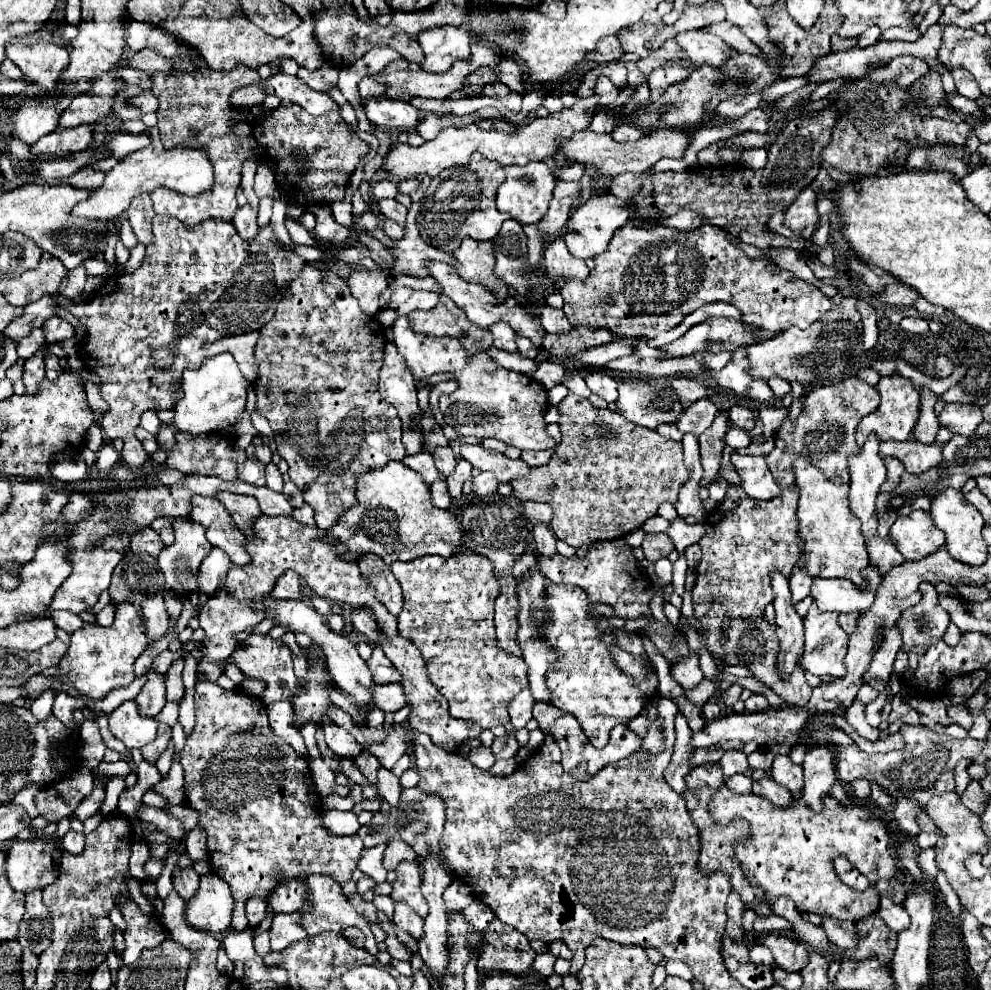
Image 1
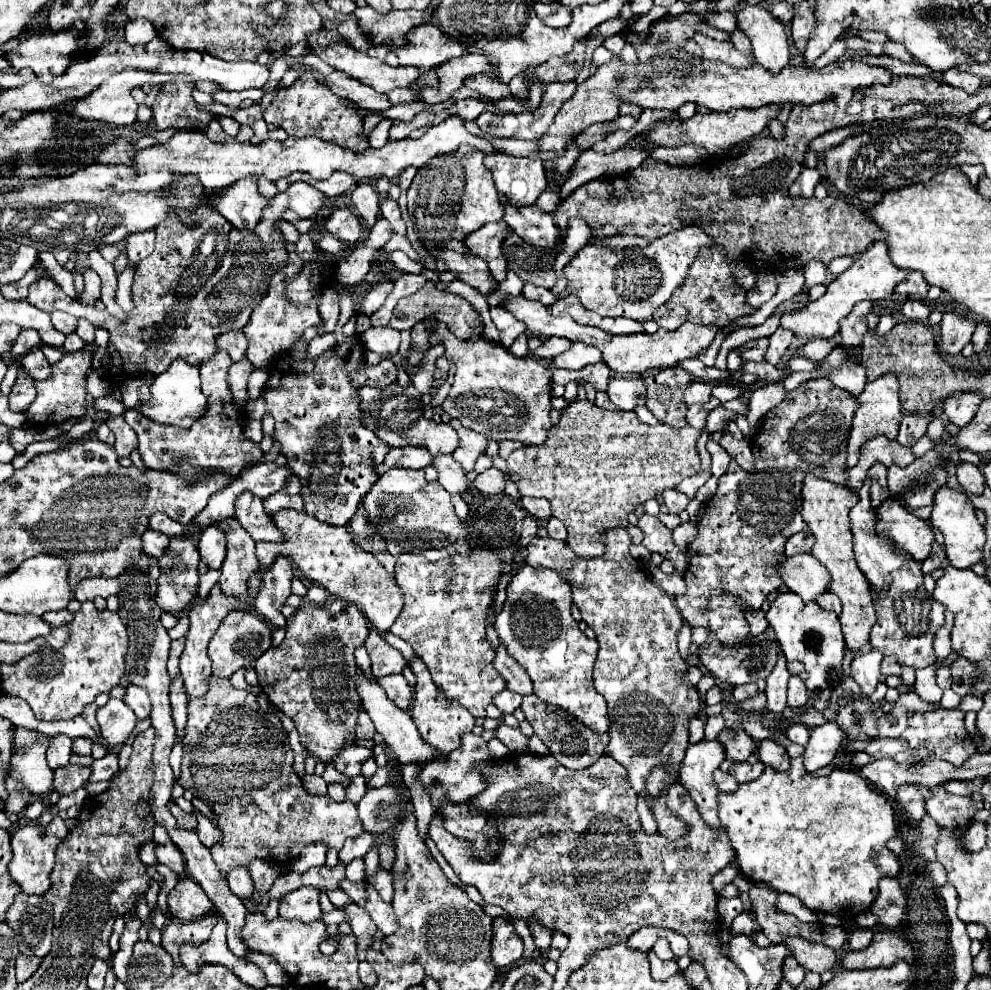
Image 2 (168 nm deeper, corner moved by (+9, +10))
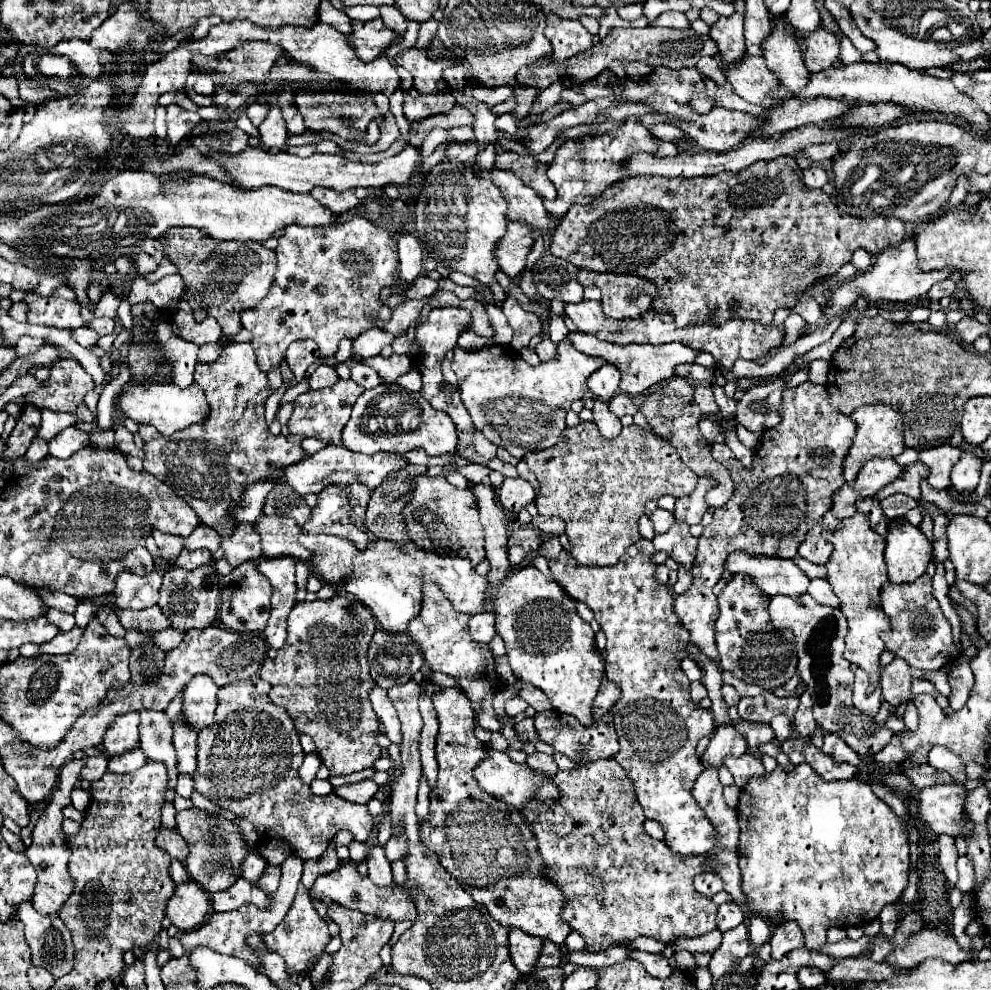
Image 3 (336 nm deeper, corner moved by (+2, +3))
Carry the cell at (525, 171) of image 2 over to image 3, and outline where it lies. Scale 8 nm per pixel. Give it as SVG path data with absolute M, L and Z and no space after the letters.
M504 152L496 156L496 164L498 170L510 170L514 172L526 186L530 186L538 196L546 198L546 200L554 200L556 196L556 188L554 184L550 184L546 170L548 166L538 162L534 156L520 156L514 152Z

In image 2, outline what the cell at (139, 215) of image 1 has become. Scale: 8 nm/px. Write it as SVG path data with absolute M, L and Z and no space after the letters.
M141 231L141 233L131 233L125 239L125 249L127 249L127 257L137 263L141 259L145 259L147 255L151 255L155 247L155 231Z

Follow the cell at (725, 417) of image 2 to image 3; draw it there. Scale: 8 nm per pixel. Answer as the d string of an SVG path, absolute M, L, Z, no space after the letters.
M702 418L698 426L700 426L700 432L702 432L702 436L706 438L708 444L724 442L724 436L722 436L722 432L718 432L718 424L716 424L716 422L712 422L712 420L708 420L708 418Z

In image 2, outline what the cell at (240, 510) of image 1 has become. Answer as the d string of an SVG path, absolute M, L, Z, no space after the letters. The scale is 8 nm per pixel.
M249 491L241 493L237 497L235 519L253 537L253 541L283 541L283 537L279 537L279 531L275 529L271 517L265 513L261 499L251 495Z

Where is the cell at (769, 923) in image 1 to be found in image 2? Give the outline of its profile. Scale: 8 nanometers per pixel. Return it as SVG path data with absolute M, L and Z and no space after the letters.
M721 897L717 909L719 909L721 921L723 921L725 925L731 925L731 921L733 921L739 913L745 911L745 907L743 907L743 899L741 899L741 897L733 897L733 899L723 899L723 897Z

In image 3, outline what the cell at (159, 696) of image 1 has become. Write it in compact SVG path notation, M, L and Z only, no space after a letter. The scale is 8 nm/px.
M150 710L140 712L140 748L146 752L150 760L166 764L168 786L176 788L178 768L172 744L172 724L164 712L162 714Z

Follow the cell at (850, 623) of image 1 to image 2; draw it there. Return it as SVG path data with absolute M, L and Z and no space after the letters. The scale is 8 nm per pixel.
M825 593L823 597L819 597L819 605L823 607L823 609L827 609L827 611L833 611L833 613L841 613L841 603L839 603L839 599L833 595L833 593Z

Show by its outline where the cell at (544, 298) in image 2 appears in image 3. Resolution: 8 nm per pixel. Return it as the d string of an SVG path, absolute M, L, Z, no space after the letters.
M524 270L522 274L520 274L520 282L518 282L518 286L522 288L522 292L526 294L526 296L530 296L530 298L536 298L536 288L534 288L534 282L532 282L532 270Z

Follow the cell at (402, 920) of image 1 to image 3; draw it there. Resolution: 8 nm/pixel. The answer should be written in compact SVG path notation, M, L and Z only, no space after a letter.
M374 846L366 852L366 864L368 864L368 876L374 880L374 884L388 886L392 882L392 870L390 862L384 856L382 846Z

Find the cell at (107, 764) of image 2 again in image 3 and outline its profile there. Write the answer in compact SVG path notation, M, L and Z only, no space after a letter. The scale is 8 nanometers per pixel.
M134 748L126 754L120 754L120 756L114 756L110 758L108 762L108 770L110 772L116 772L116 774L126 774L126 772L134 772L138 768L142 768L146 764L146 754L140 750L140 748Z

